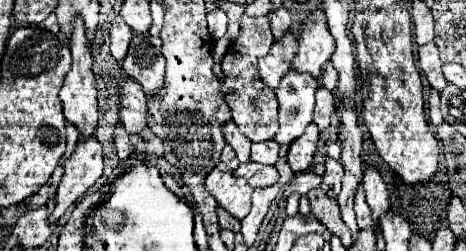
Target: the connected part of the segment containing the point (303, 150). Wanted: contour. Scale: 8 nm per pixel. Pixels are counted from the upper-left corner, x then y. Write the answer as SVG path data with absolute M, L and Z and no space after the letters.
M311 122L305 130L303 136L299 136L291 146L289 146L289 154L287 154L287 162L291 166L291 170L303 172L311 166L313 156L315 156L315 148L317 148L317 140L319 140L319 128L315 126L315 122Z

